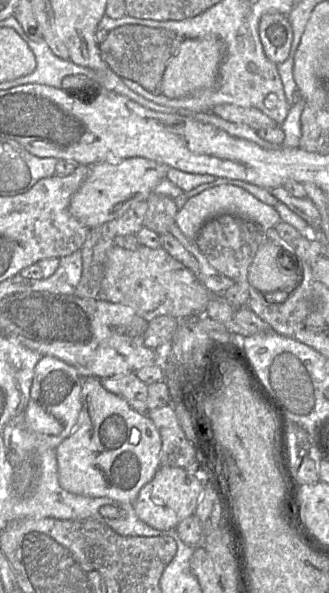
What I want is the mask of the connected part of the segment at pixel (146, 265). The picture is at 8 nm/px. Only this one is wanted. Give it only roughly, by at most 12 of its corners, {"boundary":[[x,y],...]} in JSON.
{"boundary":[[163,248],[108,251],[101,299],[148,322],[211,297]]}

